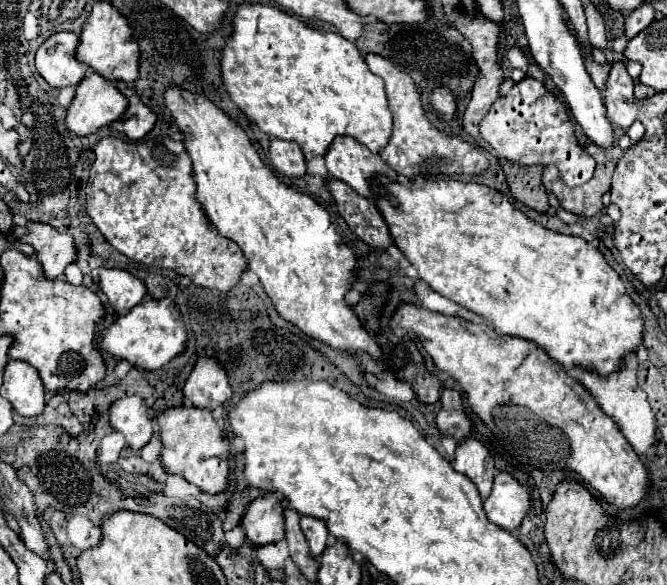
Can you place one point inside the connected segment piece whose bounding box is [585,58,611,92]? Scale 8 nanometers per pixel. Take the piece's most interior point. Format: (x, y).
(598, 74)

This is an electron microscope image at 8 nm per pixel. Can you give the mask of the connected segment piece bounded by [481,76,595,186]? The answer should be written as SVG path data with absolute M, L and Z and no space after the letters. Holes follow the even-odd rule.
M529 76L523 78L519 84L515 84L509 90L509 94L501 96L493 104L489 116L481 120L481 136L497 150L499 156L509 158L521 166L533 166L533 164L549 166L553 162L561 162L557 164L557 168L567 186L585 184L595 170L593 158L589 154L583 154L575 138L575 126L567 114L565 104L561 104L553 94L549 94L541 82L535 82ZM541 112L543 112L543 124L541 124Z

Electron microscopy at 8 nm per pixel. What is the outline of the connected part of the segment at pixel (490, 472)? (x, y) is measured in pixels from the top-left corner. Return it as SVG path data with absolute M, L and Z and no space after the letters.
M469 438L459 444L453 468L461 474L467 474L467 478L477 486L483 500L489 498L495 478L495 462L479 440Z

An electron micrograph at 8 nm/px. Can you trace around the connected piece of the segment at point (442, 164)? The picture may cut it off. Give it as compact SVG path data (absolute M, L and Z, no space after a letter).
M367 54L365 62L369 70L385 80L385 90L389 98L389 106L393 112L393 136L391 142L379 152L379 156L397 172L407 178L415 176L433 176L433 174L463 174L463 176L481 176L489 168L489 158L473 144L465 142L459 136L447 134L431 124L427 118L423 104L421 104L421 94L413 78L409 74L401 72L397 66L393 66L389 60L377 54Z

